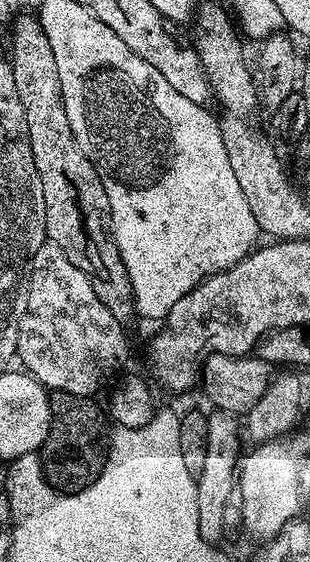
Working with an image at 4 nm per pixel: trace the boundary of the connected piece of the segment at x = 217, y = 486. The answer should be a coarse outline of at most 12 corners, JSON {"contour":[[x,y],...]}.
{"contour":[[208,415],[205,464],[197,475],[199,532],[216,543],[238,485],[242,427]]}

